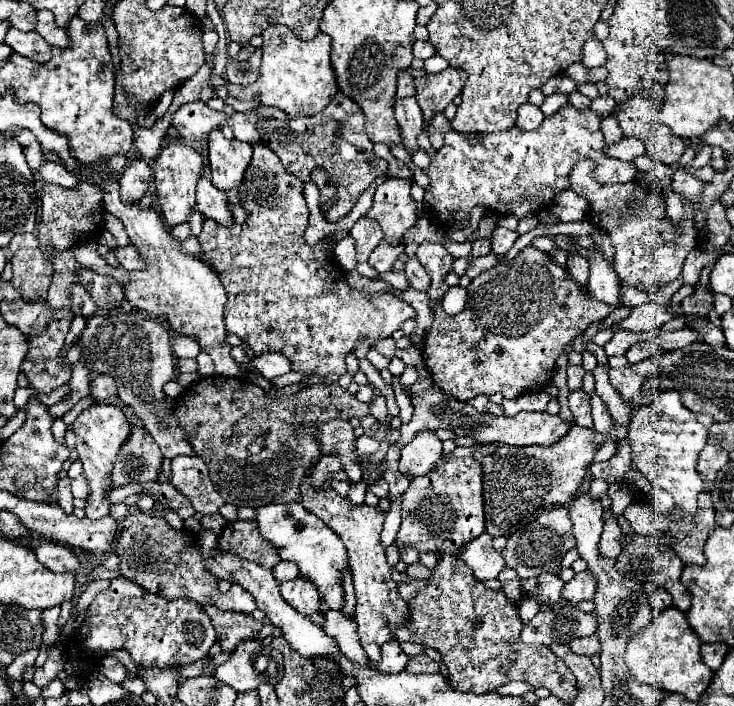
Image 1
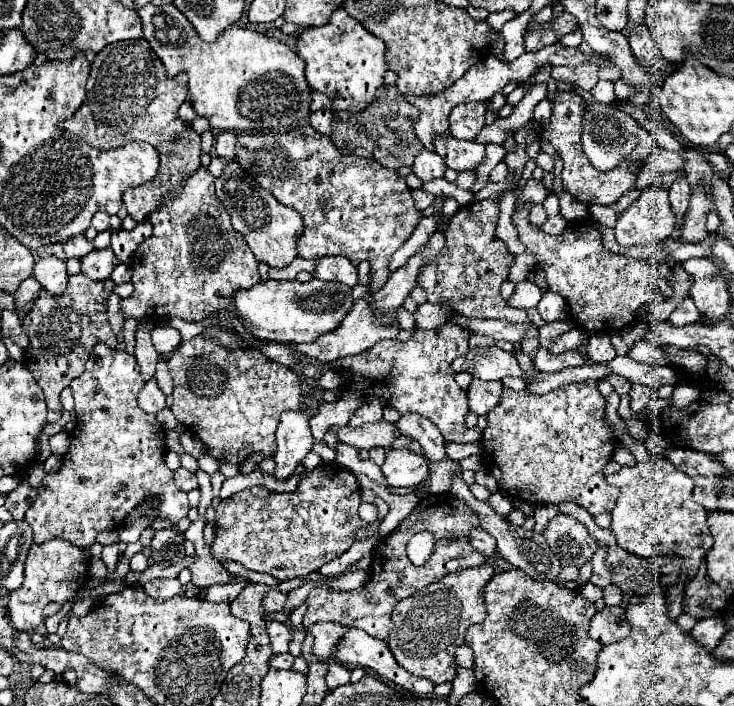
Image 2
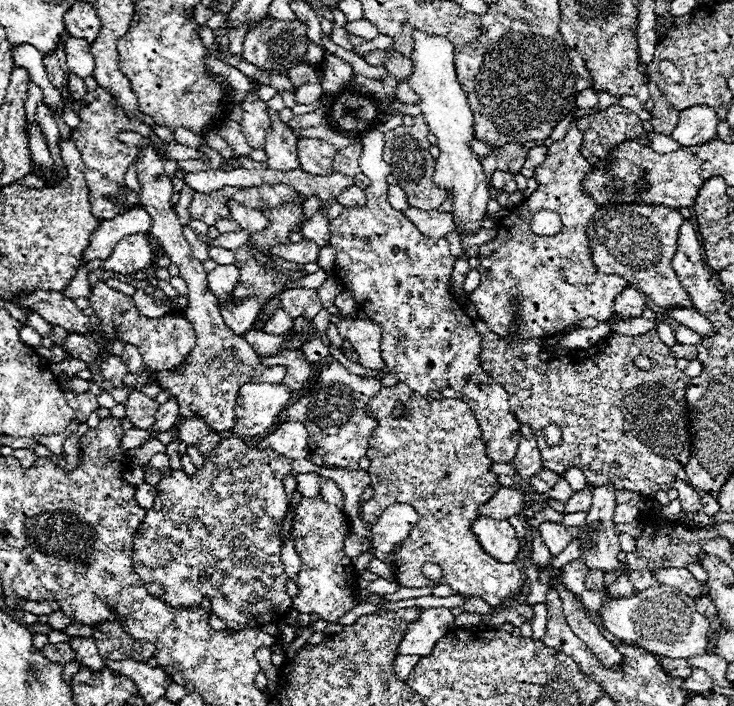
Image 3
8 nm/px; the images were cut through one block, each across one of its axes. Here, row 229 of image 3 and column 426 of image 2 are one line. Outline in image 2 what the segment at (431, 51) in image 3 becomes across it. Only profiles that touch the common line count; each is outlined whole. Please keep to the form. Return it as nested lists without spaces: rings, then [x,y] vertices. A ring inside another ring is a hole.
[[[390,448],[386,452],[386,462],[382,464],[382,474],[392,488],[416,488],[424,480],[428,480],[430,468],[426,456],[416,454],[408,448]]]

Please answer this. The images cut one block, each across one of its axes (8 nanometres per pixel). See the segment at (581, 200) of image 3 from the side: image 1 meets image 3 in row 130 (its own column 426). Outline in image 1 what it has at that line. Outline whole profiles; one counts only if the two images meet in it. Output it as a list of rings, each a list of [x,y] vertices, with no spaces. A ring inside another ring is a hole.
[[[416,562],[416,564],[410,564],[410,566],[408,566],[406,574],[408,574],[410,578],[414,578],[414,580],[428,580],[428,578],[432,576],[432,570],[428,570],[428,568],[422,566],[420,562]]]

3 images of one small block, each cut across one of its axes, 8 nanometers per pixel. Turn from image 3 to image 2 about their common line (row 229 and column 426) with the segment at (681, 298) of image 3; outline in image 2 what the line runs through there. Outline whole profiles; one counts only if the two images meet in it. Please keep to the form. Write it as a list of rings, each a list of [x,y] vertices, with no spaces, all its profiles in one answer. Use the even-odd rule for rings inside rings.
[[[484,562],[476,568],[464,568],[450,572],[442,578],[444,586],[426,586],[426,590],[418,590],[418,594],[400,600],[392,610],[394,630],[388,636],[388,646],[396,658],[396,662],[434,684],[452,682],[456,678],[456,664],[454,664],[454,650],[456,646],[464,644],[464,632],[468,626],[478,624],[486,618],[484,608],[484,586],[494,576],[494,566]]]

